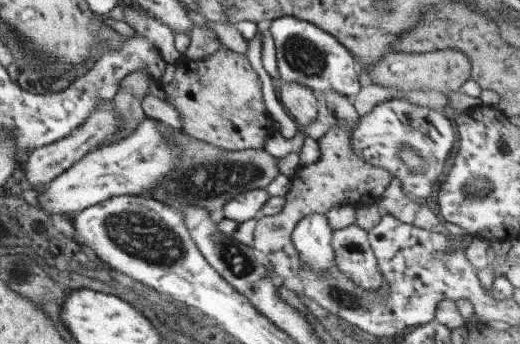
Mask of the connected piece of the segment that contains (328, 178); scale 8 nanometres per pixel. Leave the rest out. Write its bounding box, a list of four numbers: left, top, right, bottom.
[253,126,392,276]

